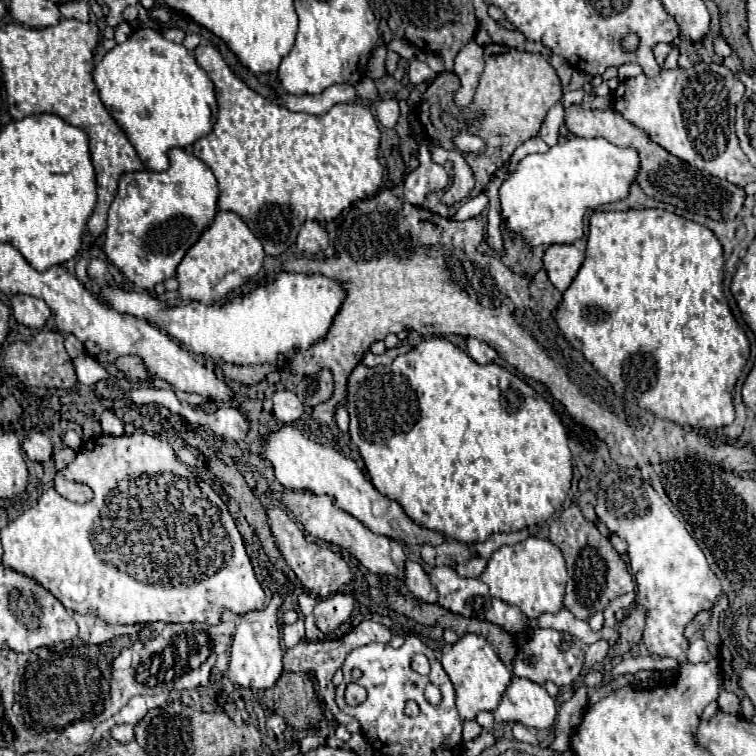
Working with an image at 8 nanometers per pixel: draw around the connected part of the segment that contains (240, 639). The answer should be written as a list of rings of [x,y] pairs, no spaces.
[[[275,591],[271,603],[263,611],[245,613],[237,619],[237,629],[233,635],[231,645],[231,661],[229,661],[229,679],[239,687],[251,689],[269,689],[279,679],[283,665],[283,645],[281,645],[281,631],[279,631],[279,607],[281,607],[281,593]]]

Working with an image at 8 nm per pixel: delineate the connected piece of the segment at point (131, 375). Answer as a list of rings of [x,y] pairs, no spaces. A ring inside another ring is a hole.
[[[129,355],[120,357],[115,361],[115,367],[117,371],[121,371],[125,375],[125,379],[135,380],[148,380],[150,375],[143,363],[143,360],[136,355]]]

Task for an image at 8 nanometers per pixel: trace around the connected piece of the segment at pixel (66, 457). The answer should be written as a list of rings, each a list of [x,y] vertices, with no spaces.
[[[64,447],[59,453],[53,455],[53,460],[57,469],[62,469],[67,466],[75,457],[76,451],[69,449],[69,447]]]

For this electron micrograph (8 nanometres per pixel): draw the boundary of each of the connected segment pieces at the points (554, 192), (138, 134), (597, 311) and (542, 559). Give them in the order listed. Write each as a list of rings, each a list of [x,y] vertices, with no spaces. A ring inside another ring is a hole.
[[[571,137],[557,143],[547,153],[527,155],[519,161],[517,171],[511,173],[501,189],[501,215],[507,227],[519,233],[529,245],[553,245],[553,243],[575,243],[583,237],[583,217],[595,207],[621,201],[629,197],[631,185],[637,183],[641,159],[633,147],[617,147],[605,139],[583,139]]]
[[[151,27],[137,29],[125,43],[113,47],[95,65],[93,81],[97,85],[103,105],[117,121],[117,125],[125,131],[143,165],[151,171],[167,171],[169,151],[175,147],[191,147],[197,139],[209,135],[209,131],[213,131],[213,123],[217,121],[217,97],[213,81],[183,45],[165,39],[159,31]]]
[[[629,209],[629,211],[595,211],[589,219],[589,237],[587,237],[587,251],[585,261],[573,279],[571,287],[563,293],[563,301],[557,309],[557,325],[561,333],[571,341],[575,349],[579,349],[585,359],[613,385],[615,393],[627,401],[637,403],[639,407],[649,409],[657,417],[671,419],[679,425],[689,425],[695,429],[701,427],[727,427],[735,419],[733,409],[733,389],[735,383],[749,359],[749,341],[745,331],[737,325],[729,303],[723,295],[723,247],[707,227],[679,217],[671,211],[663,209]]]
[[[527,537],[515,545],[503,545],[487,561],[485,571],[479,577],[491,591],[493,597],[515,605],[523,611],[529,621],[539,619],[543,613],[559,613],[565,597],[567,567],[563,553],[549,539]]]

